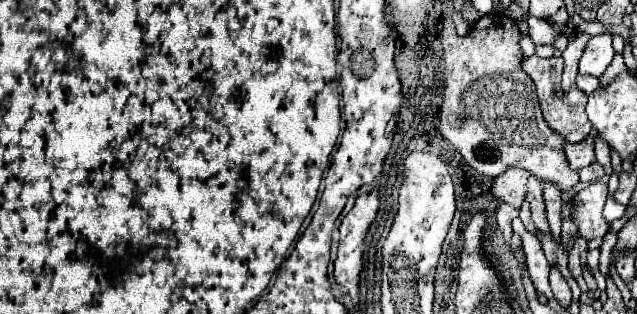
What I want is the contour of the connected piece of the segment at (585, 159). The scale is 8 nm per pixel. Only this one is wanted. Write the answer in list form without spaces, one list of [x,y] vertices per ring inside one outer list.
[[[590,135],[586,141],[582,141],[582,143],[576,143],[576,145],[572,145],[572,143],[566,143],[564,147],[566,147],[566,157],[568,157],[568,163],[570,163],[570,167],[572,169],[582,169],[582,167],[588,167],[588,165],[592,165],[594,161],[596,161],[596,157],[594,157],[594,141],[596,141],[596,137],[594,135]]]

